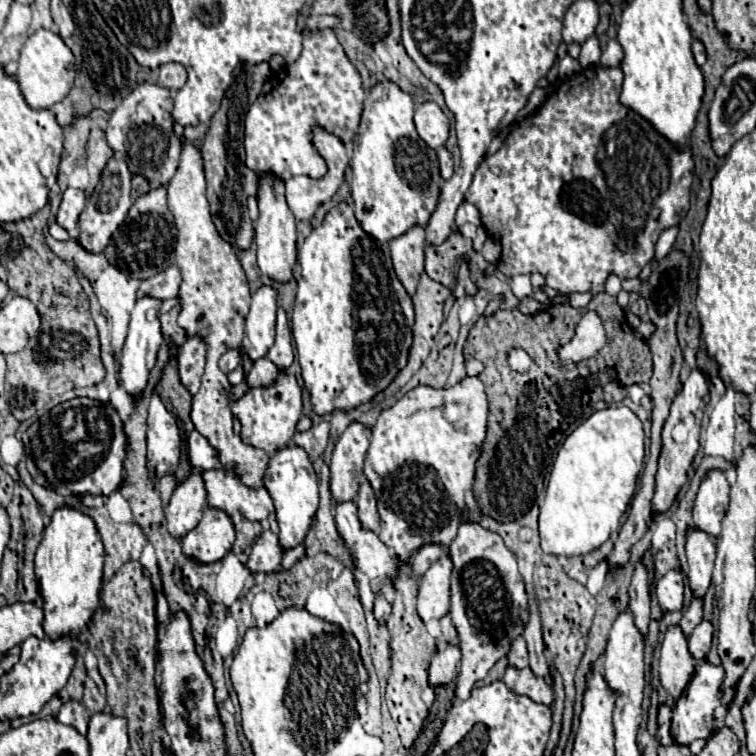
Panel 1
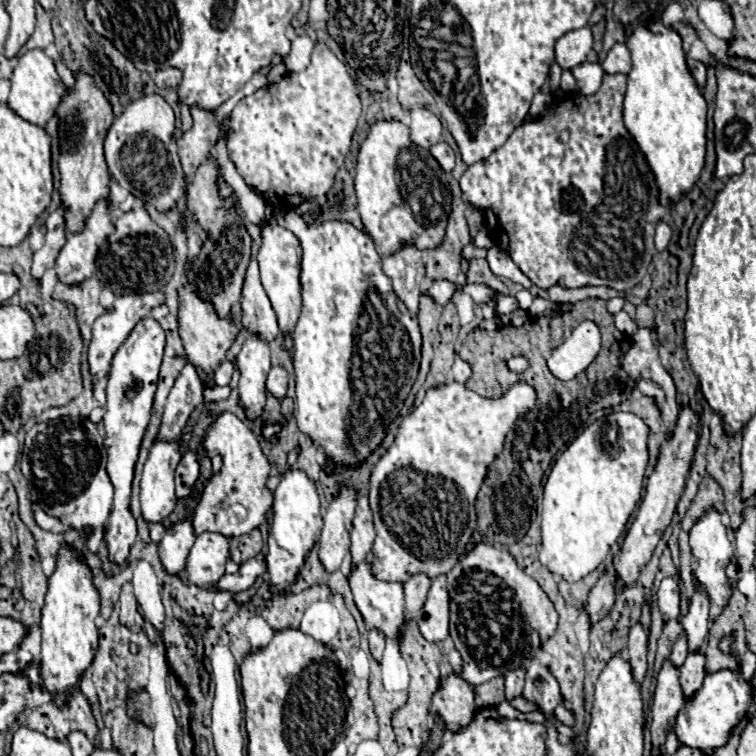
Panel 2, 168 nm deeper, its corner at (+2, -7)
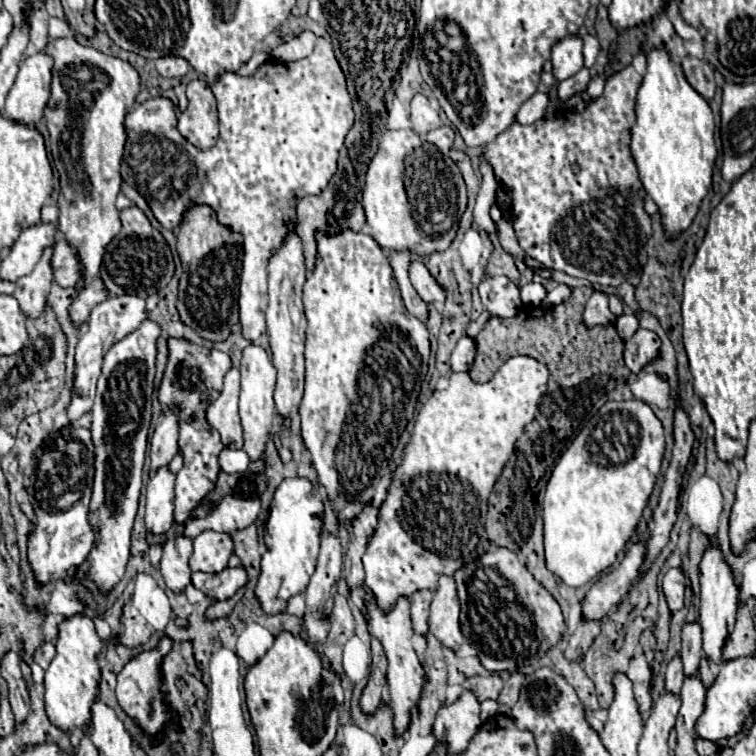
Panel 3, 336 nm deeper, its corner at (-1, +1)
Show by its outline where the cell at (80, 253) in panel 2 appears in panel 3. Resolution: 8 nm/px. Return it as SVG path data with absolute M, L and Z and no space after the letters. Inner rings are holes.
M57 237L55 241L51 267L55 281L61 287L75 287L79 285L79 279L83 279L83 271L79 271L79 255L75 255L75 247L63 237Z

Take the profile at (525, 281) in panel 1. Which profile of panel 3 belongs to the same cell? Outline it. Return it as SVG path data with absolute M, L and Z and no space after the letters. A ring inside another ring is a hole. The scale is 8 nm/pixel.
M527 283L521 287L521 299L525 305L535 305L539 307L541 299L545 297L545 289L541 283Z

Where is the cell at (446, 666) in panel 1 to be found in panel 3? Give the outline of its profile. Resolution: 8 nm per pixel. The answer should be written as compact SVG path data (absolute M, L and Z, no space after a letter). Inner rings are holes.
M463 691L455 703L443 705L437 711L433 733L437 741L447 743L449 753L461 753L477 733L479 725L479 701L471 691Z

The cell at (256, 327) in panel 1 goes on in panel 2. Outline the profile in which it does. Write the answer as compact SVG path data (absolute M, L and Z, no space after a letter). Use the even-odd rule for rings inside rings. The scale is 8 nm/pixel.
M250 335L244 347L236 357L236 365L240 369L240 383L238 383L238 405L244 409L246 419L258 421L264 413L266 405L266 377L270 371L270 349L258 335Z

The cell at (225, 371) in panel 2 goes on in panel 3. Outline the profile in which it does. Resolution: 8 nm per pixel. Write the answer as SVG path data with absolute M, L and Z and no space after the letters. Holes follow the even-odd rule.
M169 339L169 361L167 361L167 369L161 381L161 389L159 389L159 401L163 403L163 407L179 407L181 411L181 429L179 429L179 451L183 453L183 469L177 473L177 481L175 481L175 521L177 523L187 523L191 519L191 509L215 487L215 479L219 473L219 463L217 463L217 455L223 449L223 443L219 439L219 433L215 429L211 429L207 425L207 421L203 419L205 411L203 407L207 407L211 401L215 401L223 389L223 377L225 373L231 369L231 359L227 353L221 353L217 349L207 349L203 345L195 345L189 341L179 341L179 339Z

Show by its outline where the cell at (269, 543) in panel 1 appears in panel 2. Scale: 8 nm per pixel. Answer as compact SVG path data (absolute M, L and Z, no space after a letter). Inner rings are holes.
M258 555L256 559L242 563L238 573L224 575L218 583L214 583L214 589L228 591L228 593L240 593L240 591L248 589L256 581L256 577L260 577L262 573L264 573L264 557Z

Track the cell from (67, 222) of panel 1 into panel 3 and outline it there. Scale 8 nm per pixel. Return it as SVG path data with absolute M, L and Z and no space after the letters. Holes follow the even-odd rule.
M47 247L43 251L41 261L35 265L35 269L27 277L21 277L17 281L17 289L15 289L13 295L17 297L21 311L27 317L39 317L43 313L45 301L47 301L47 295L49 295L49 287L51 287L51 281L53 281L51 251L53 251L53 247Z

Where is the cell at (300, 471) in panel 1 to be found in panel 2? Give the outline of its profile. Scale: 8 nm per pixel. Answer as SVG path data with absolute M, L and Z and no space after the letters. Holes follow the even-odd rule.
M288 469L274 491L274 505L272 505L272 525L268 537L268 555L266 555L266 579L270 593L286 591L294 585L296 575L300 573L306 553L316 545L322 529L322 515L320 515L320 499L316 493L316 485L312 479L306 477L304 471Z

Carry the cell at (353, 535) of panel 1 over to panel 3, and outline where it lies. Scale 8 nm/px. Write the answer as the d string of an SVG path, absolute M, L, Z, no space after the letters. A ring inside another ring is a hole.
M369 595L367 607L369 607L367 611L369 611L369 625L371 625L369 631L383 643L385 655L389 659L389 669L387 669L387 681L389 681L389 691L391 691L389 705L395 715L395 729L397 729L397 733L403 733L411 721L411 709L419 701L419 693L421 693L423 679L425 679L423 667L421 667L421 663L415 655L415 649L411 645L413 629L411 629L411 619L409 619L409 599L399 597L389 611L383 611L379 607L377 599L373 595Z

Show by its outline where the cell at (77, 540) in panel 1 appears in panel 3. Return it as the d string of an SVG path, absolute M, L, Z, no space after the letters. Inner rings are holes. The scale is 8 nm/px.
M85 611L59 623L59 635L55 645L55 657L45 671L45 709L53 725L67 731L71 725L85 727L91 719L91 705L97 695L97 685L101 679L97 655L103 649L103 641L95 633L95 623L85 615Z

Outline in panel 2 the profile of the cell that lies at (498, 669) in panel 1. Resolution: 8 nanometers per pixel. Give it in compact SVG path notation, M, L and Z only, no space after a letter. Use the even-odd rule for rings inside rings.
M496 677L488 683L476 685L474 695L476 695L476 707L478 709L496 707L498 703L504 701L504 677Z

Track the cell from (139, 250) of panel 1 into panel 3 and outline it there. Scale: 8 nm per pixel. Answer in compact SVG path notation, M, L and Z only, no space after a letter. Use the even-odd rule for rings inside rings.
M129 207L121 211L121 231L115 235L115 239L107 245L107 251L103 255L103 283L113 295L139 295L149 297L151 293L163 289L173 273L175 263L171 249L167 247L167 241L163 235L153 229L149 219L139 207Z

